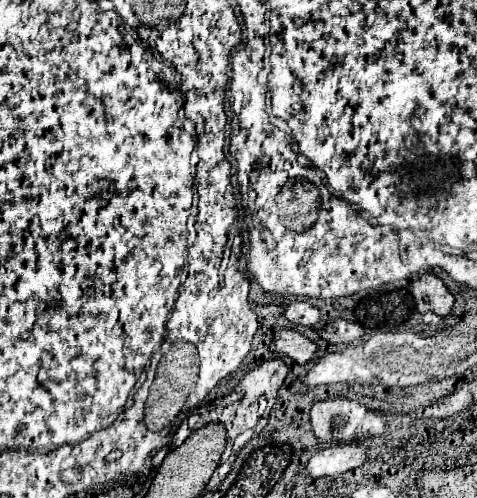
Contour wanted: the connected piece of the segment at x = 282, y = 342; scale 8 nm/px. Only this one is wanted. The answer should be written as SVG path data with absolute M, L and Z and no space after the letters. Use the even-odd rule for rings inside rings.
M278 330L274 334L274 344L270 348L290 356L298 364L308 364L318 352L316 342L312 342L308 336L302 336L296 330Z

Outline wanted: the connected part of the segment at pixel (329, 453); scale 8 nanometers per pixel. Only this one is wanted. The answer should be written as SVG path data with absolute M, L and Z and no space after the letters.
M328 446L318 450L306 464L304 474L312 480L316 478L324 478L324 476L340 476L346 470L352 470L356 466L360 466L360 460L364 460L366 448L362 446Z

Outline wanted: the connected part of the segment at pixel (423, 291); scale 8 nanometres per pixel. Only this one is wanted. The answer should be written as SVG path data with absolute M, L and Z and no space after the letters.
M436 274L420 276L412 286L412 296L416 302L416 310L422 314L432 310L438 316L446 316L454 306L454 294Z

